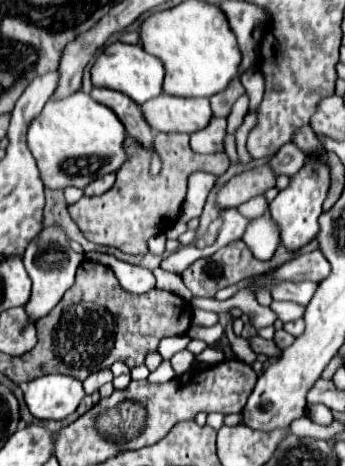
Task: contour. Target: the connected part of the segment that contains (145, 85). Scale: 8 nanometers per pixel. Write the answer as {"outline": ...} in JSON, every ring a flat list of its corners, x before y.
{"outline":[[111,43,103,49,103,53,97,57,95,65,91,67,91,83,95,87,105,87,105,89,117,89,125,93,127,97,133,97,137,105,143,105,145,101,157,97,163,93,163,77,165,77,165,67,159,59,153,55,145,53,143,47,137,45,127,45,127,43]]}

